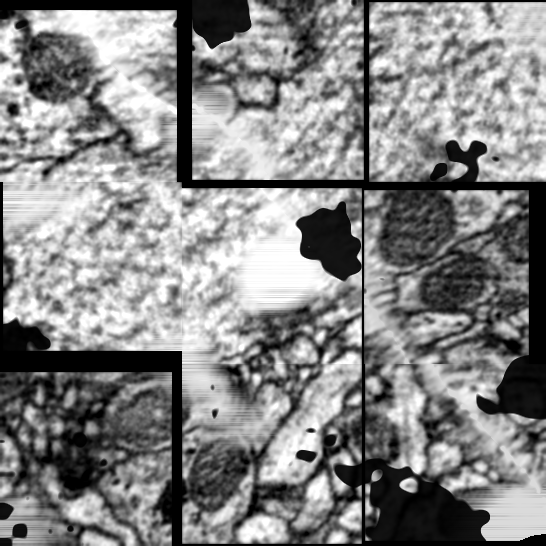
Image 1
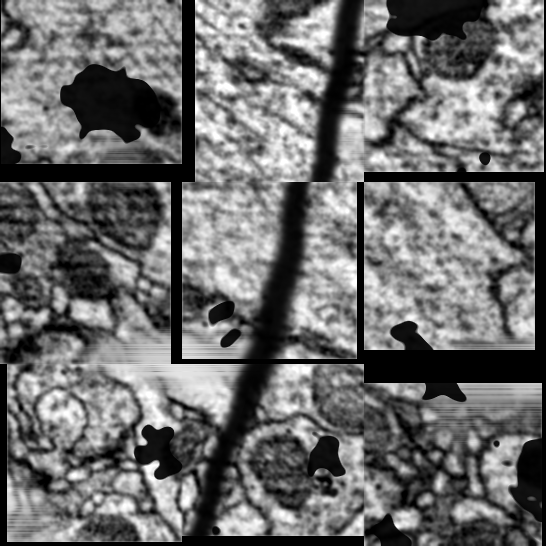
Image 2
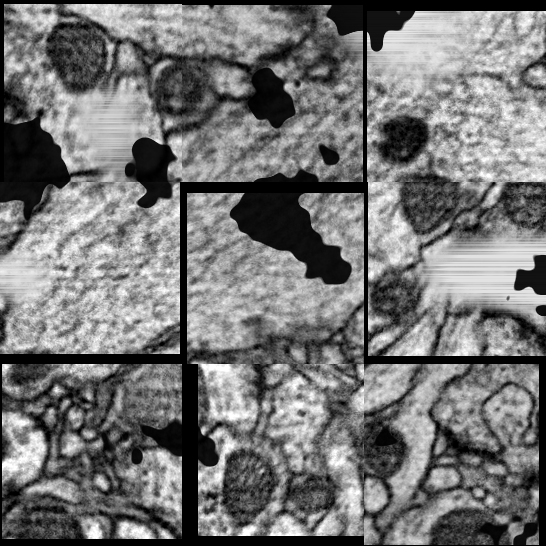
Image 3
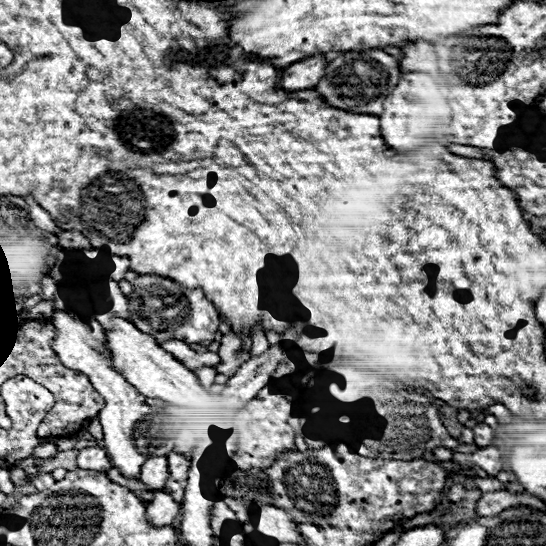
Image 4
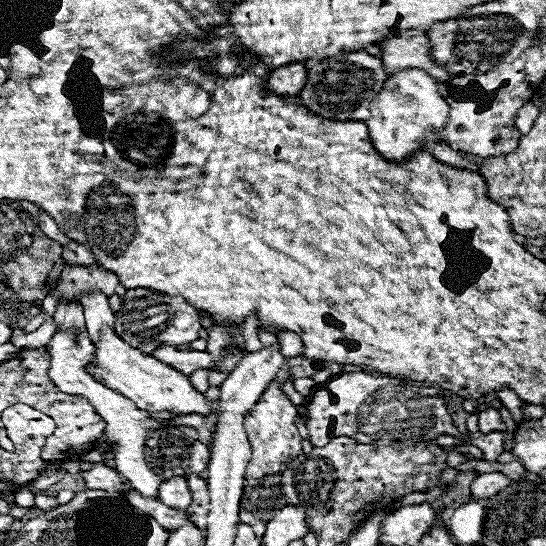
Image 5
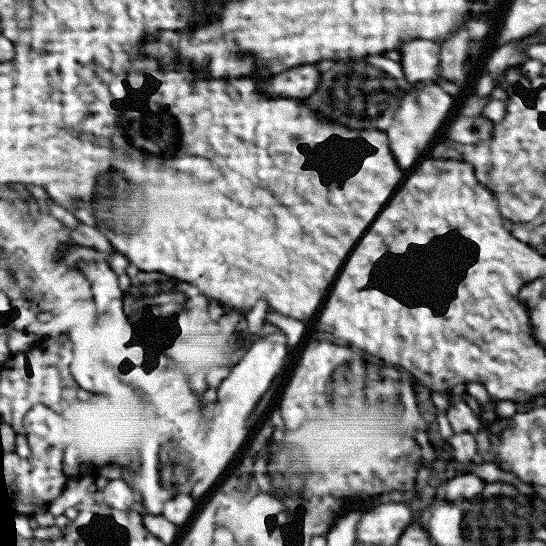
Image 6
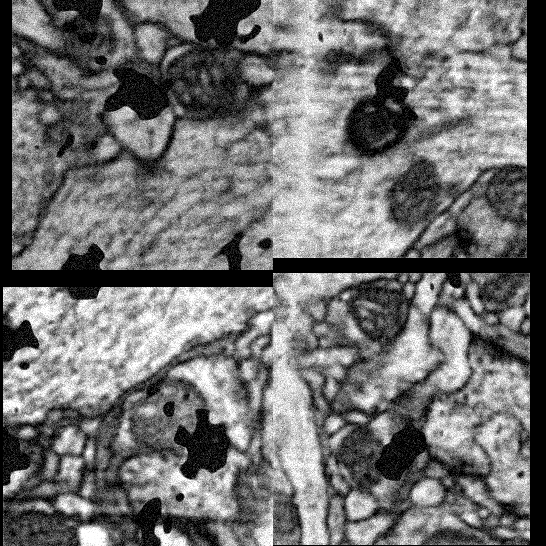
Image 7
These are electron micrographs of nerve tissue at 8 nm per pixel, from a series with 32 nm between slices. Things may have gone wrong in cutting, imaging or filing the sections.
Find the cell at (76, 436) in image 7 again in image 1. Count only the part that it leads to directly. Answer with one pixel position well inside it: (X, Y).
(55, 425)

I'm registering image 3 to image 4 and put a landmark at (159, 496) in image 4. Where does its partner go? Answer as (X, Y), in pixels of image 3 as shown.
(368, 521)

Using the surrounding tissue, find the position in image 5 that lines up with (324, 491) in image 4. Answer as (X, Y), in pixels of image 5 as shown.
(324, 480)

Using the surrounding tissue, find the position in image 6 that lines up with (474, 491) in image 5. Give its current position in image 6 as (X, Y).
(450, 492)

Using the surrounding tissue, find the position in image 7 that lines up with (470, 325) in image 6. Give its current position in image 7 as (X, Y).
(58, 356)

